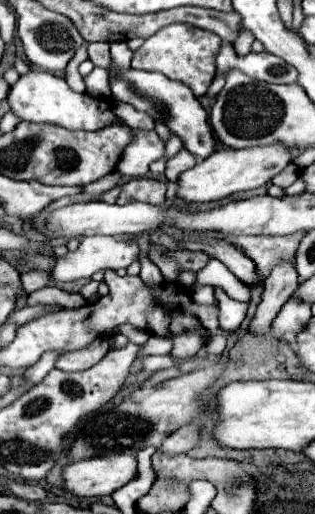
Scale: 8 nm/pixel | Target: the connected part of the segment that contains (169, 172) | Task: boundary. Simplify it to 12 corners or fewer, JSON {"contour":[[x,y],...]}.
{"contour":[[186,149],[166,161],[166,179],[176,181],[196,165]]}

